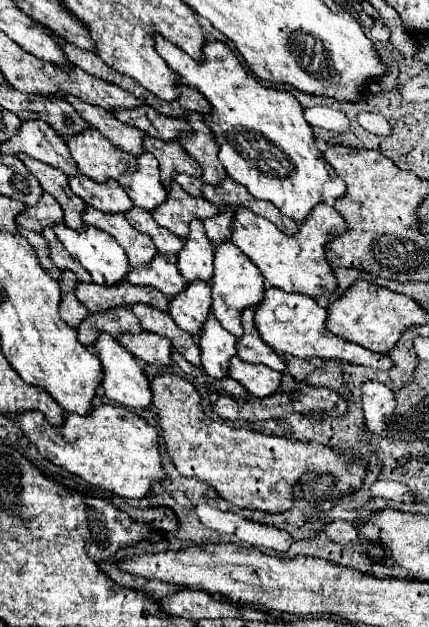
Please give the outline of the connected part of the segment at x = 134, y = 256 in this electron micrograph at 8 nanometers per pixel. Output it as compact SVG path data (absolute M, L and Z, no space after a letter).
M87 206L83 212L83 222L87 226L95 226L95 228L111 234L119 242L119 246L125 250L129 264L133 268L147 266L157 254L153 240L149 240L147 234L137 232L123 214L103 214L103 212L97 212Z

